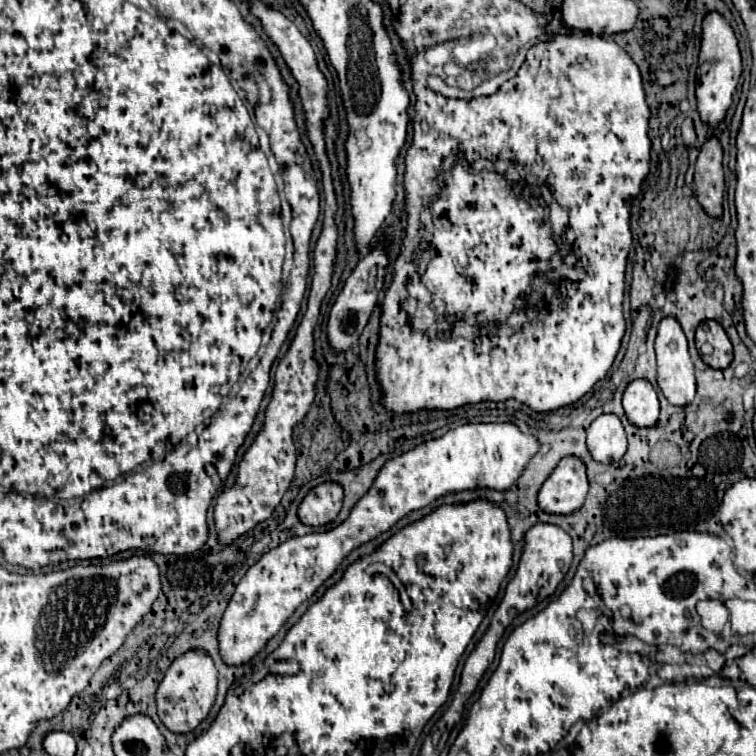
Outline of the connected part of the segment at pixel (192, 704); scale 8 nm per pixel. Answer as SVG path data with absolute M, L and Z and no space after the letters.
M189 650L187 654L173 660L169 670L165 672L163 682L157 688L157 714L167 730L175 734L189 734L195 730L207 716L215 704L217 694L217 668L207 652Z

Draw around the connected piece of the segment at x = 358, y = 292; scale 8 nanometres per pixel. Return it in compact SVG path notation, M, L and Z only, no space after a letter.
M379 244L379 246L375 246L373 252L365 254L359 260L355 270L347 278L341 294L337 296L337 300L329 312L329 322L327 322L327 340L335 352L345 352L361 336L361 332L363 332L363 328L365 328L365 324L367 324L367 320L375 308L379 290L383 288L383 276L385 276L387 264L389 264L389 258L385 252L385 244Z

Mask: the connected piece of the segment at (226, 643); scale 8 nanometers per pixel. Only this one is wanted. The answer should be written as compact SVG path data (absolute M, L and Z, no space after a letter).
M465 424L455 430L449 430L445 436L437 440L429 440L397 458L387 460L381 472L377 474L371 490L353 506L345 522L341 522L337 528L331 528L327 532L311 532L305 536L289 538L277 548L269 550L257 564L253 564L247 570L247 574L237 584L221 618L221 626L217 632L221 660L229 666L241 666L247 664L251 658L255 658L265 648L265 644L279 632L279 628L287 622L287 618L295 612L295 608L305 600L309 600L317 592L317 588L321 588L325 580L333 576L333 572L343 562L343 558L351 554L351 550L359 548L365 542L375 540L379 534L387 532L393 524L397 524L403 516L407 516L413 510L421 510L429 506L441 496L473 490L473 488L491 488L499 492L509 490L511 484L521 476L523 468L527 466L527 460L535 452L539 452L537 438L523 434L515 424Z

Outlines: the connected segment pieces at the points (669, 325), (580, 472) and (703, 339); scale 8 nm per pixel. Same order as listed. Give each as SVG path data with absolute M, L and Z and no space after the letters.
M663 318L657 328L657 340L655 340L655 352L657 352L657 384L669 404L673 406L687 406L695 398L695 370L693 362L689 358L687 350L687 338L675 318Z
M575 456L563 458L551 476L543 482L537 504L547 514L573 514L585 502L589 484L585 464Z
M705 320L697 326L695 344L697 344L697 350L703 358L703 362L709 364L711 368L723 370L733 360L733 346L731 346L723 326L715 320Z

